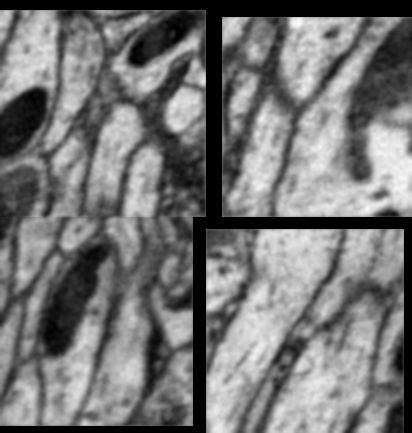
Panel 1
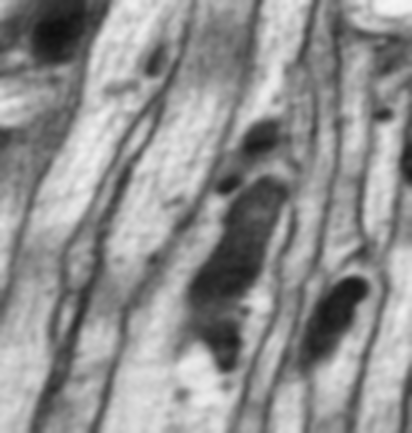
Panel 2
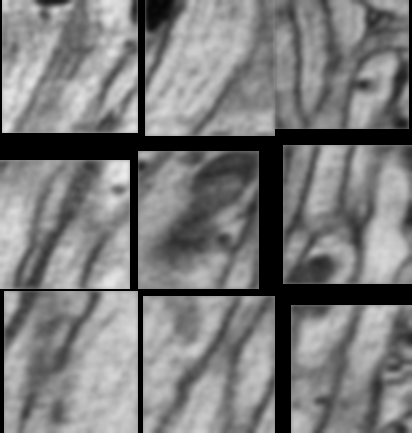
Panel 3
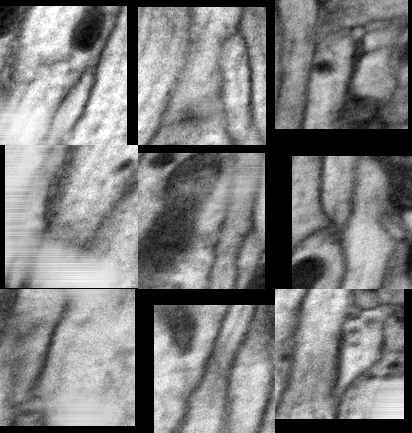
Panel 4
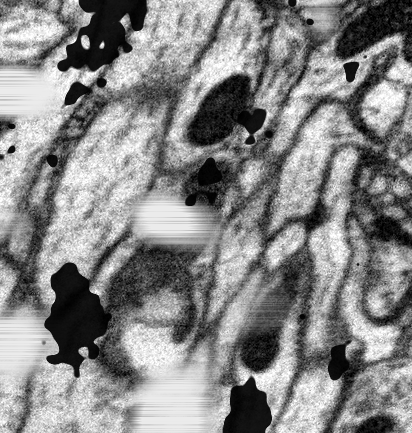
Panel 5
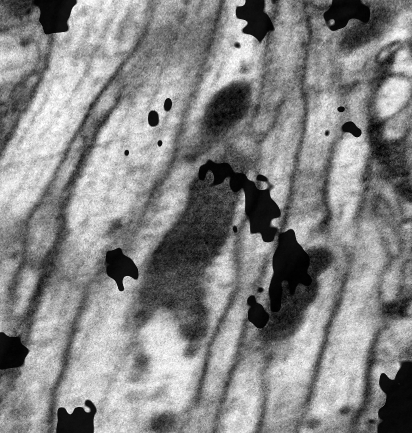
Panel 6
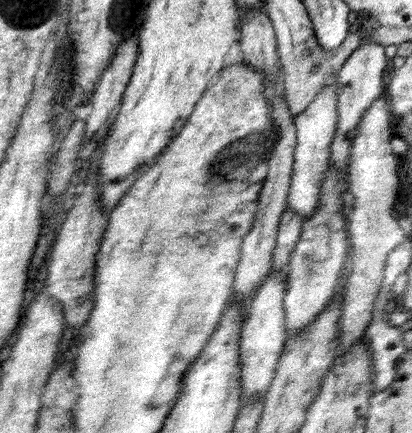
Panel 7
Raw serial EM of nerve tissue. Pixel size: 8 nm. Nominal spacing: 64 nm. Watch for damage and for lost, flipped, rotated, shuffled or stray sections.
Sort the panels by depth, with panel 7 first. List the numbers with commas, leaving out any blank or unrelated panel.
7, 3, 4, 2, 6, 1, 5

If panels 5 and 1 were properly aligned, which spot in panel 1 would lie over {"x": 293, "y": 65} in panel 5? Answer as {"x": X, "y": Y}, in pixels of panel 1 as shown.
{"x": 89, "y": 76}

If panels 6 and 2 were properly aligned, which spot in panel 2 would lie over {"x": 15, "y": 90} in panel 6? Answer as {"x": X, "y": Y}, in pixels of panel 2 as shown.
{"x": 47, "y": 127}

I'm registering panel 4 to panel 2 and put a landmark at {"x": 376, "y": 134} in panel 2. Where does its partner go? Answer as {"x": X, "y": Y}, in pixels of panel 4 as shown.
{"x": 316, "y": 86}

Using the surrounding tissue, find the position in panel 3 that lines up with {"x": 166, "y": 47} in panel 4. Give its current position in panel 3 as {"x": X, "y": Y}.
{"x": 229, "y": 34}

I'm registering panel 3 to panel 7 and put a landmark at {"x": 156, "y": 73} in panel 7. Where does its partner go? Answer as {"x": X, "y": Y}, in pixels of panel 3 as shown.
{"x": 183, "y": 62}

